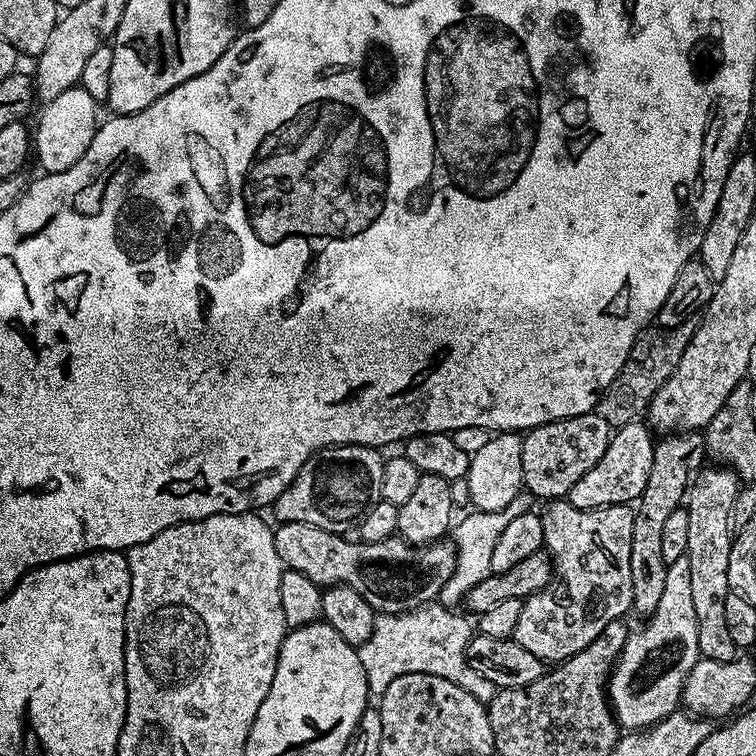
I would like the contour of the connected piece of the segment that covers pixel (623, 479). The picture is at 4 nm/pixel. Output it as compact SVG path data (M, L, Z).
M635 420L626 426L613 431L610 442L606 446L606 454L598 458L598 463L591 470L586 470L578 482L568 491L567 499L579 508L605 508L611 504L627 504L639 500L642 490L646 490L646 478L650 478L650 462L654 462L654 433L647 423Z

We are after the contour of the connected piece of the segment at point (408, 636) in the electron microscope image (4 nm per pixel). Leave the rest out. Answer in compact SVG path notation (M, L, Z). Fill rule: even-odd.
M518 498L514 502L510 502L510 506L506 506L501 512L478 512L475 510L469 511L467 514L469 516L464 516L458 523L455 525L456 528L456 537L454 537L454 543L456 545L456 565L454 566L454 574L450 574L450 578L446 578L446 584L442 586L442 590L440 591L440 595L438 597L439 601L432 601L430 603L424 603L422 606L416 608L413 611L410 612L402 612L398 615L386 615L384 613L379 613L374 622L374 630L372 631L372 634L370 634L370 638L367 639L367 642L364 643L360 649L357 649L357 652L359 654L359 661L362 662L362 668L364 671L366 671L366 680L367 680L367 686L369 693L372 693L373 695L379 696L380 694L384 693L386 690L386 687L390 686L391 682L394 682L394 679L398 677L402 677L404 674L408 673L424 673L424 674L434 674L435 677L442 677L446 678L450 682L454 682L455 684L460 685L461 688L466 690L468 693L474 694L474 698L478 698L479 701L484 703L484 705L487 705L490 701L494 699L494 697L497 694L497 687L494 682L490 682L488 678L483 678L482 674L478 674L476 670L473 670L469 666L468 660L465 658L465 652L466 652L466 646L469 644L469 642L472 640L474 635L474 626L472 623L472 626L468 619L470 619L467 615L460 615L460 614L454 614L452 611L448 610L448 608L452 608L455 606L455 604L459 605L461 602L464 601L466 598L466 594L470 594L470 590L474 590L474 586L478 586L478 582L482 582L482 578L486 578L487 576L492 575L492 571L490 570L490 557L494 554L494 546L498 543L498 534L502 534L502 530L506 530L506 526L508 523L510 523L510 518L514 518L518 514L522 514L523 512L529 511L530 504L527 504L526 501L524 501L524 498Z

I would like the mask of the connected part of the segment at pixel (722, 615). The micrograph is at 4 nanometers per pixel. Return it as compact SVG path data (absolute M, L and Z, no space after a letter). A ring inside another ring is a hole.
M727 466L708 467L701 467L686 493L686 507L690 518L687 555L690 562L690 591L698 622L698 650L701 657L714 662L730 662L738 655L734 638L730 638L730 630L726 627L730 550L734 539L732 507L738 491L738 481Z

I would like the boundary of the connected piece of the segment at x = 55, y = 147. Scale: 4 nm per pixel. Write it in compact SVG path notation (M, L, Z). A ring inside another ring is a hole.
M77 86L45 101L41 108L43 110L33 131L34 158L38 160L43 173L61 173L74 166L74 162L78 162L89 149L100 122L96 118L98 102L84 88Z

